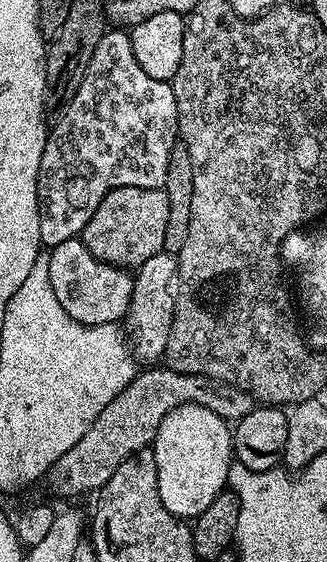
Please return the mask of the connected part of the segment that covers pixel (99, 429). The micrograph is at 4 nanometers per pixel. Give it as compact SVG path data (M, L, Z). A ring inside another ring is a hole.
M153 365L148 369L150 371L138 370L127 389L123 389L123 393L119 393L119 397L115 397L115 401L111 401L107 409L95 417L95 421L91 421L91 429L87 429L87 433L83 433L83 437L79 437L79 441L75 441L75 445L71 445L71 449L59 457L59 461L55 461L47 476L51 494L69 499L72 495L85 495L88 491L100 492L107 481L111 481L111 473L115 473L115 469L119 469L127 457L136 451L146 450L152 444L163 417L167 417L167 413L179 405L198 403L230 421L247 417L255 406L252 395L218 379L179 373L167 365Z

